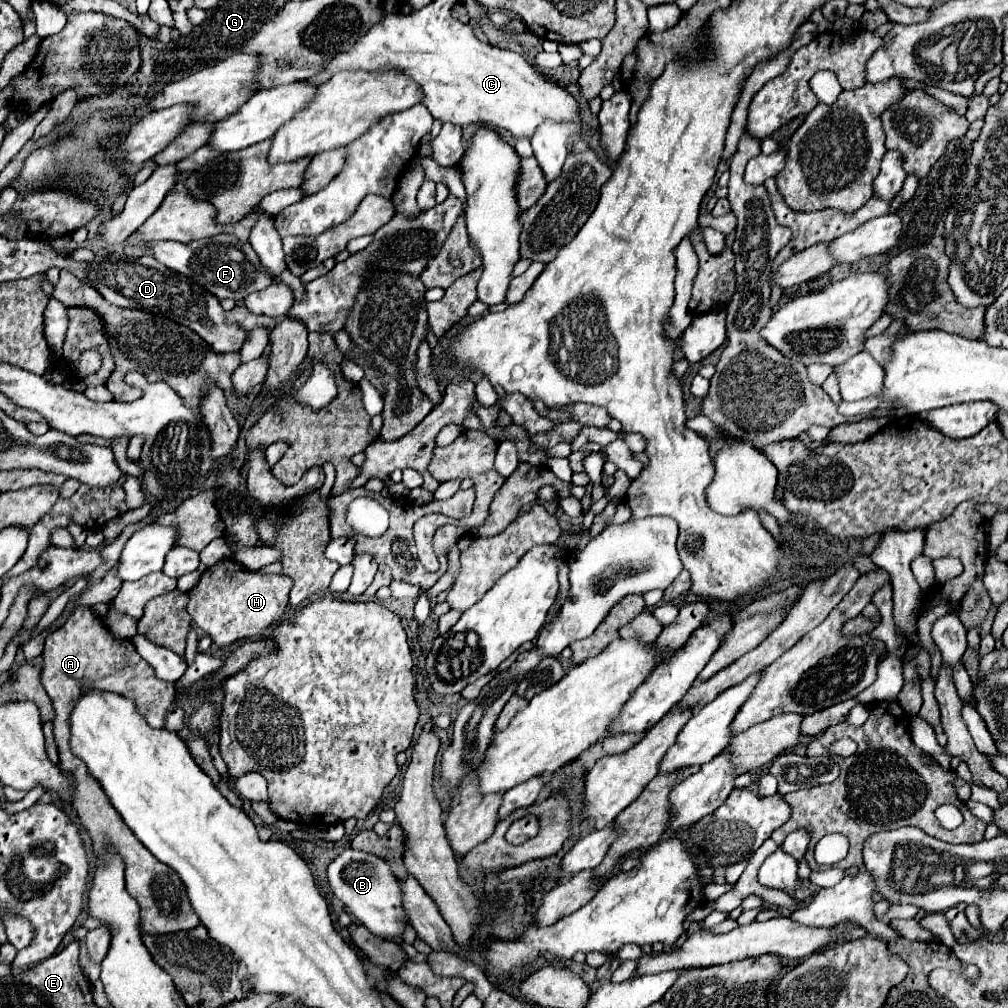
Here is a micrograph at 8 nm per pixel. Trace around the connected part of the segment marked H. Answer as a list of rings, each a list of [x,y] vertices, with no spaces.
[[[227,558],[207,568],[201,574],[197,586],[189,590],[187,612],[193,618],[195,626],[209,634],[219,648],[225,648],[243,638],[263,636],[275,624],[279,624],[289,604],[291,588],[293,580],[289,576],[253,572],[239,564],[235,558]]]

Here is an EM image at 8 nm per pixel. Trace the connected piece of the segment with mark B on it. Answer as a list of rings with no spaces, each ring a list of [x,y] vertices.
[[[347,848],[329,864],[327,876],[329,876],[329,886],[331,886],[333,894],[345,906],[349,906],[353,916],[359,918],[361,924],[373,936],[387,938],[387,940],[403,936],[403,932],[409,924],[409,916],[401,904],[401,900],[403,900],[401,898],[401,882],[397,880],[391,866],[383,858],[363,852],[363,850]]]

